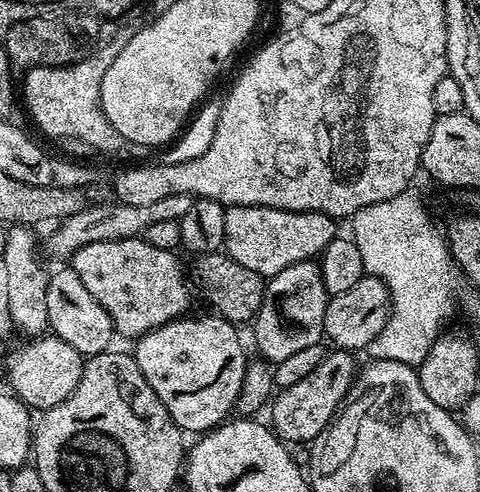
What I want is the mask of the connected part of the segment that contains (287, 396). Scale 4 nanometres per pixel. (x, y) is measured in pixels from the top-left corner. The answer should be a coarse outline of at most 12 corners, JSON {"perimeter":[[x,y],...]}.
{"perimeter":[[333,349],[281,389],[271,427],[287,443],[319,439],[339,412],[358,365]]}

